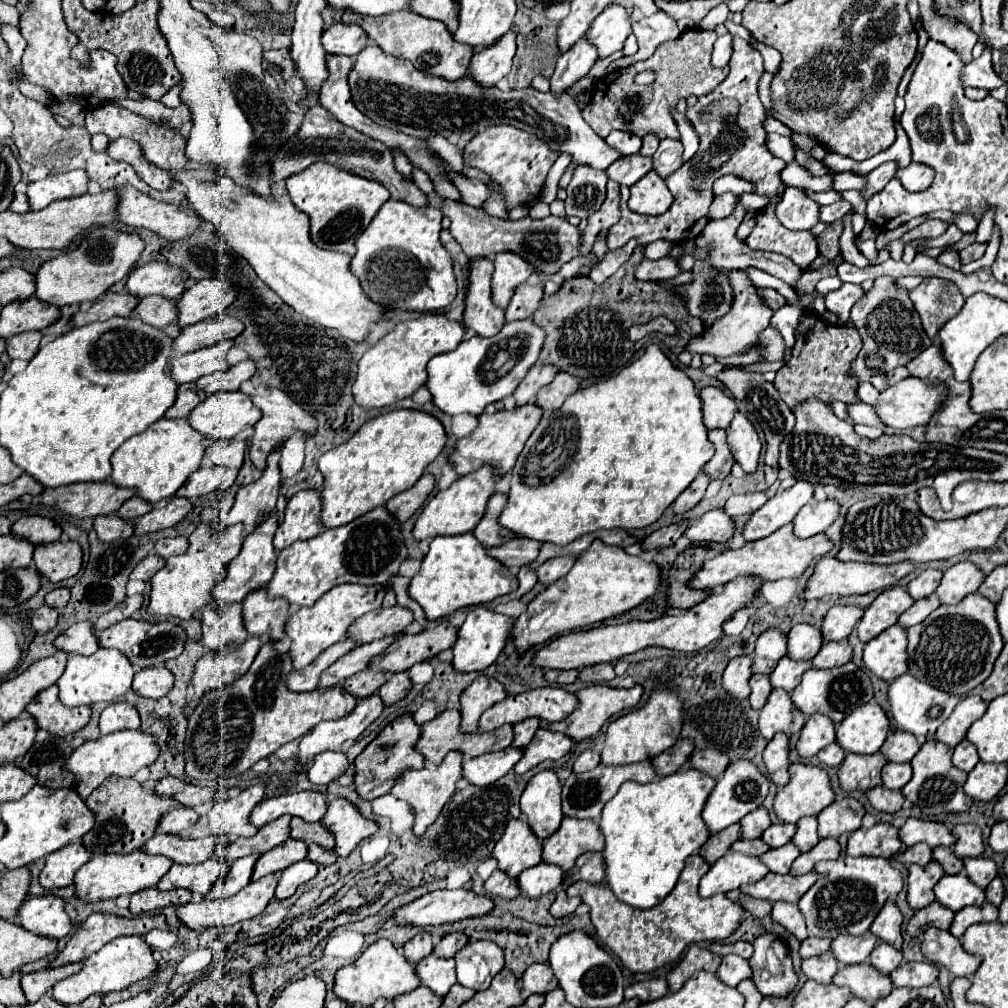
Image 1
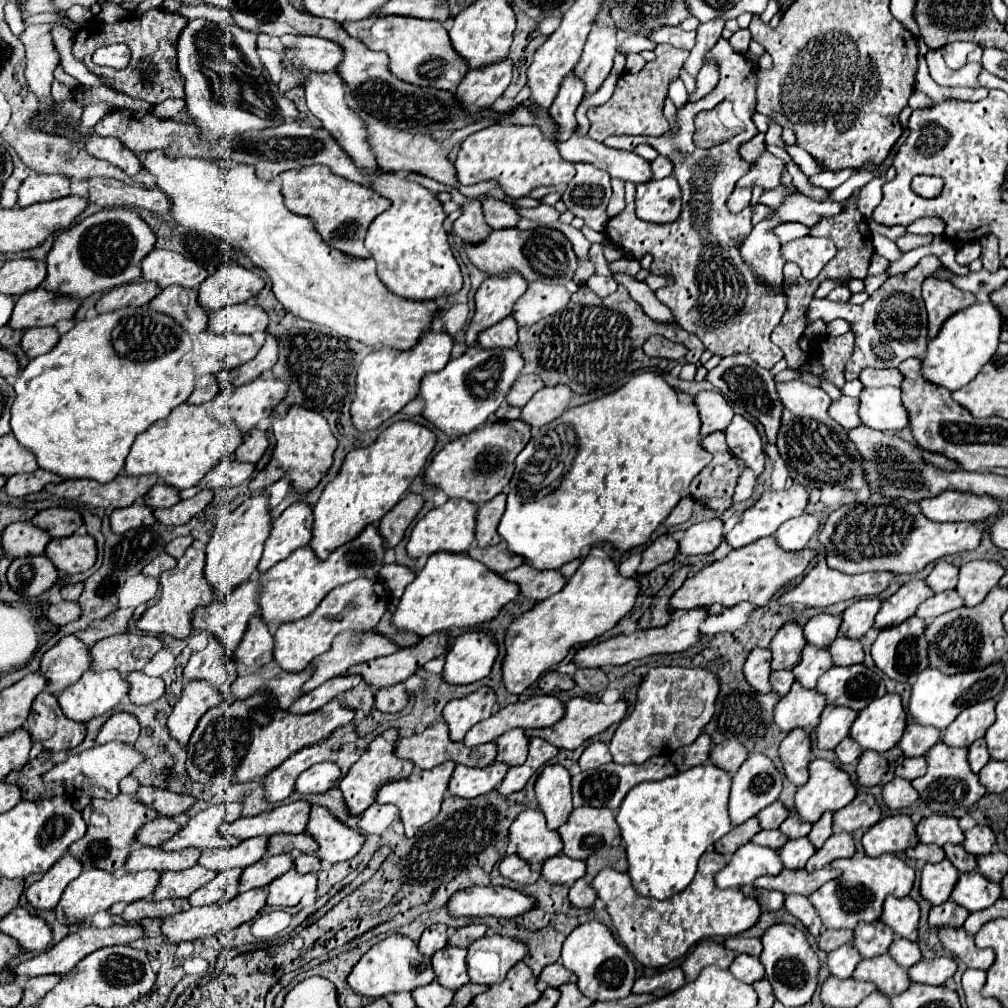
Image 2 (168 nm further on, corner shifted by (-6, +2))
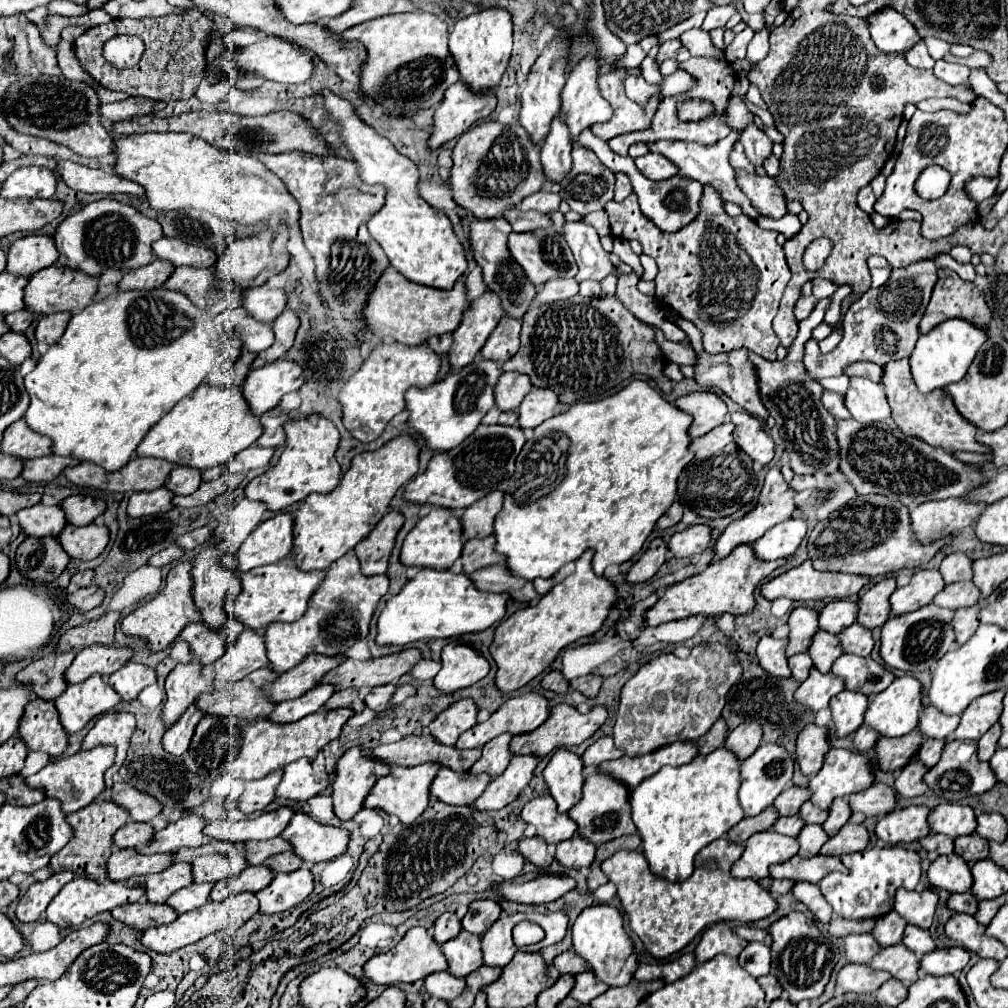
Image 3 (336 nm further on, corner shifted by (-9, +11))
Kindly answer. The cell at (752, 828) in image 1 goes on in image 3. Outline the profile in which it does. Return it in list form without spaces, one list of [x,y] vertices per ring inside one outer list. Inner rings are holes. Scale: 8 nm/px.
[[[792,786],[792,788],[786,788],[776,800],[774,800],[774,808],[778,810],[778,816],[792,816],[792,814],[798,814],[800,806],[810,798],[810,792],[806,788],[798,788],[798,786]]]

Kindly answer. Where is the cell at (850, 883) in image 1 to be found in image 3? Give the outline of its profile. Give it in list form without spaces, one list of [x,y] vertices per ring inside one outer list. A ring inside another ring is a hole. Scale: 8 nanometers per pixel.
[[[886,846],[886,848],[866,848],[864,852],[852,852],[840,856],[844,866],[848,868],[848,874],[832,872],[824,876],[818,886],[822,890],[822,896],[828,900],[828,904],[834,910],[834,916],[842,916],[846,920],[860,920],[856,916],[864,918],[878,918],[892,910],[894,894],[900,886],[906,890],[914,890],[920,880],[920,856],[918,852],[904,850],[900,846]]]

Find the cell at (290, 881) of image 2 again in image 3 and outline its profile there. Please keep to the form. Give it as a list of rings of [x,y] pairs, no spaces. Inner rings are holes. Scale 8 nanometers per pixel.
[[[308,868],[294,870],[290,874],[276,874],[274,880],[260,892],[256,898],[260,900],[260,912],[274,914],[284,912],[302,900],[306,900],[314,890],[314,876]]]

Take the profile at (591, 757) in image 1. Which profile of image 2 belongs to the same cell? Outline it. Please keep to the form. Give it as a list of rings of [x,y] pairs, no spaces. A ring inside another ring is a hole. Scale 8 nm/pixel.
[[[591,743],[579,757],[579,767],[581,767],[581,771],[587,771],[587,769],[595,769],[599,765],[605,765],[609,761],[613,761],[609,747],[605,743]]]

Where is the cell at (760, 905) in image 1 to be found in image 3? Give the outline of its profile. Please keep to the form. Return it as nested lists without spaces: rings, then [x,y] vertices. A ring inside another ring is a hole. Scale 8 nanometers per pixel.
[[[772,880],[772,886],[770,886],[770,894],[776,898],[780,894],[786,894],[790,892],[790,888],[794,886],[792,880]]]

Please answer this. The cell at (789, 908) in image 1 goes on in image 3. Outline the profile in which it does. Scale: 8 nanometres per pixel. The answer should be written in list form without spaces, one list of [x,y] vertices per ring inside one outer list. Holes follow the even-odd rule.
[[[796,882],[794,888],[792,888],[792,894],[808,906],[808,910],[824,924],[830,922],[832,918],[832,908],[830,904],[824,900],[820,888],[816,884],[810,884],[810,882]]]

